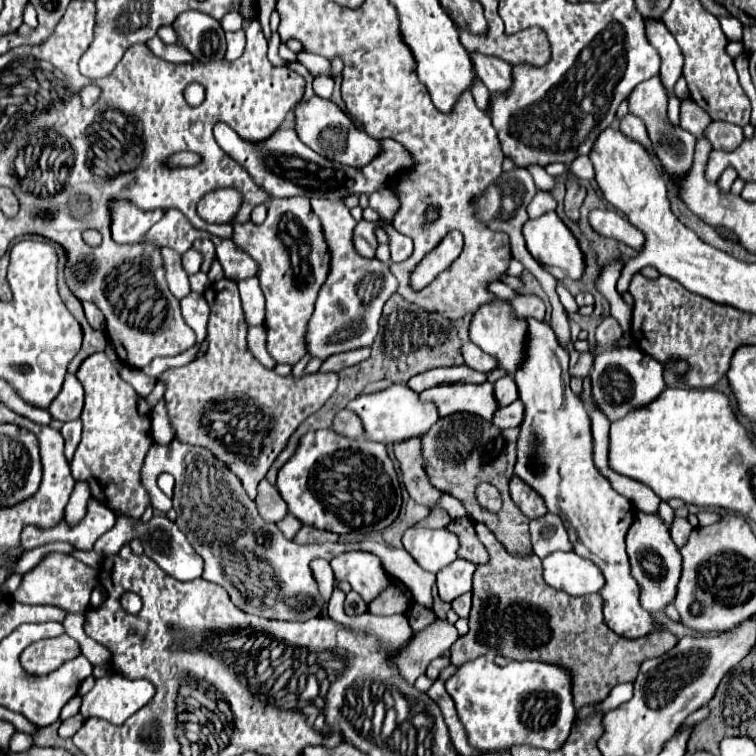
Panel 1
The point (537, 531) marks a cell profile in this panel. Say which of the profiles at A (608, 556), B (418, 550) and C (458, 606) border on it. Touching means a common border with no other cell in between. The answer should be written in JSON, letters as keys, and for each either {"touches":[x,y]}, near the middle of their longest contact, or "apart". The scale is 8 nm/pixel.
{"A":{"touches":[564,527]},"B":"apart","C":"apart"}

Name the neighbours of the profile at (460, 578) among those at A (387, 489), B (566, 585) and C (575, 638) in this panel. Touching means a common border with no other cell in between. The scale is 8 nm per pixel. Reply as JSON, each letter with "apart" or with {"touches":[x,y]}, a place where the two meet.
{"A":"apart","B":"apart","C":{"touches":[471,578]}}

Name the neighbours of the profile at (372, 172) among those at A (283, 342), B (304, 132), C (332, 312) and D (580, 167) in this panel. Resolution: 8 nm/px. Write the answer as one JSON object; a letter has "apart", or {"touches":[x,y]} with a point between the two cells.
{"A":{"touches":[291,196]},"B":{"touches":[334,159]},"C":{"touches":[326,198]},"D":"apart"}

